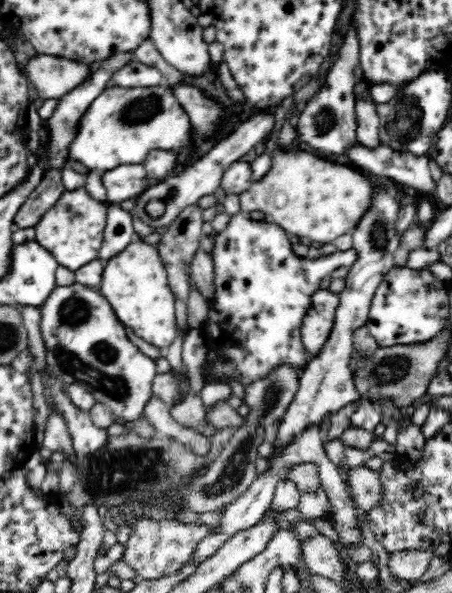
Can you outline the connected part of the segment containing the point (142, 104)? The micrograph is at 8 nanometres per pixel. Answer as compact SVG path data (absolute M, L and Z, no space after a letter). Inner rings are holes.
M168 84L154 88L110 87L97 96L82 115L78 134L70 143L69 156L88 169L107 171L121 164L144 163L152 151L187 155L194 144L190 117Z

